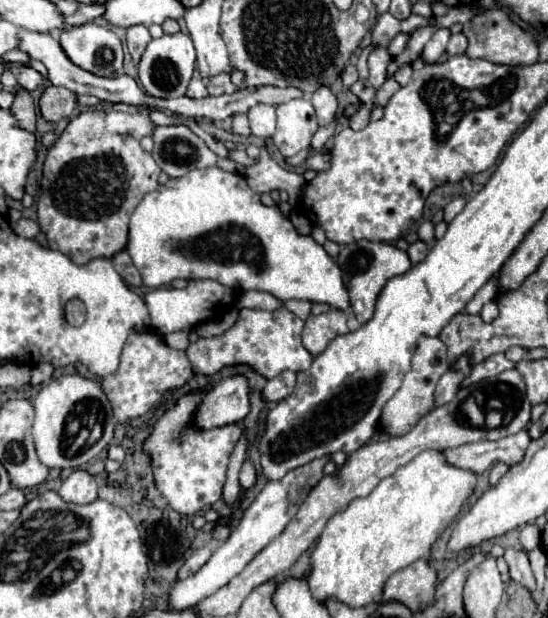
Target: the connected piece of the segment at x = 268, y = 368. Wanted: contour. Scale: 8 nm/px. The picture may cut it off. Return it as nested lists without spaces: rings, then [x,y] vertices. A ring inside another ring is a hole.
[[[287,307],[271,311],[241,309],[237,323],[223,335],[211,339],[197,339],[187,347],[187,357],[197,373],[213,375],[225,365],[247,363],[259,371],[265,379],[277,377],[281,371],[307,371],[311,367],[313,355],[303,347],[302,330],[305,322],[295,317]]]

